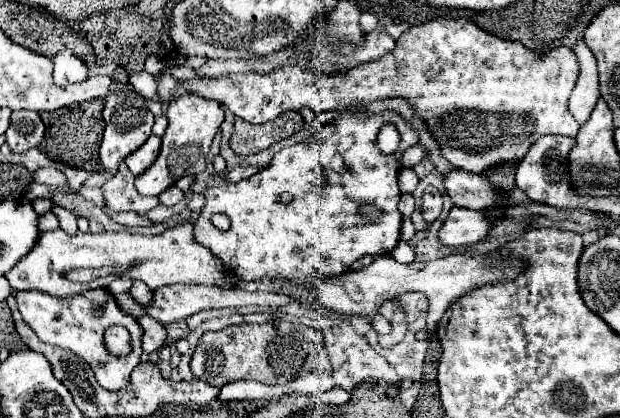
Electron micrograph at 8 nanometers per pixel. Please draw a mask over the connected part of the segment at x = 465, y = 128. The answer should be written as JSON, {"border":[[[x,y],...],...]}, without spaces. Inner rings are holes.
{"border":[[[437,17],[423,25],[409,27],[397,41],[395,49],[383,55],[377,61],[361,63],[349,69],[345,75],[317,77],[307,69],[299,69],[297,65],[287,65],[277,69],[271,75],[257,73],[227,73],[219,77],[199,77],[179,81],[185,91],[195,93],[205,99],[215,99],[225,103],[225,107],[235,115],[249,123],[265,123],[275,119],[285,111],[301,111],[305,107],[315,113],[325,111],[343,111],[349,107],[369,105],[379,99],[403,97],[411,103],[413,113],[425,121],[433,139],[437,141],[441,155],[463,171],[485,173],[493,167],[503,167],[509,163],[519,163],[527,149],[541,135],[577,135],[577,121],[567,109],[569,95],[577,85],[579,65],[577,55],[569,47],[549,47],[545,51],[531,51],[517,41],[495,37],[483,29],[479,29],[469,19],[453,19],[453,17]]]}

